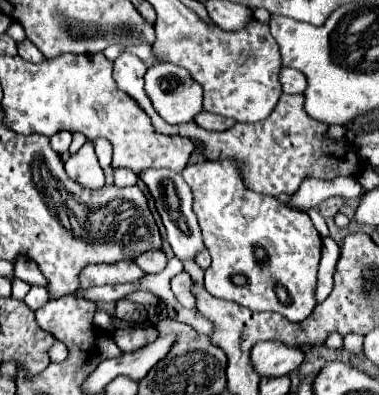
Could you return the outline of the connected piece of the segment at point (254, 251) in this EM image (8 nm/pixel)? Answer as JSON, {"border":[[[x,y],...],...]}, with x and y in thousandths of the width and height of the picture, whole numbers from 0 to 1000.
{"border":[[[525,410],[493,420],[478,446],[509,486],[509,532],[536,582],[541,628],[557,643],[557,673],[541,684],[541,734],[567,754],[615,759],[657,785],[736,790],[768,815],[805,810],[831,780],[836,673],[847,653],[847,597],[810,537],[763,527],[720,496],[694,496],[646,476],[620,410]]]}

